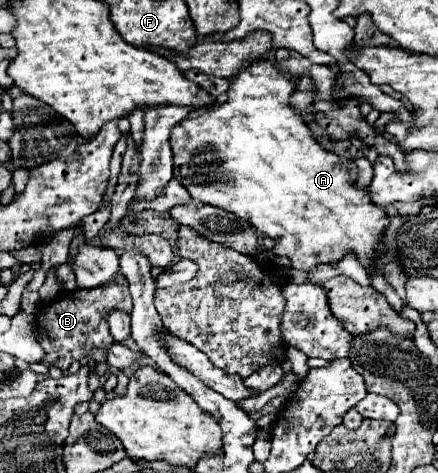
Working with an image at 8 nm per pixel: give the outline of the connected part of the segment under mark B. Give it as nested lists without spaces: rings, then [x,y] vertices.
[[[117,273],[107,283],[95,289],[75,289],[73,293],[59,293],[55,299],[47,303],[39,303],[37,307],[37,341],[43,347],[45,355],[41,359],[43,365],[55,365],[61,371],[69,369],[73,361],[81,361],[83,357],[91,357],[97,363],[95,373],[101,377],[107,365],[107,349],[113,345],[113,337],[107,325],[109,311],[131,313],[133,301],[129,293],[129,283],[123,273]]]

